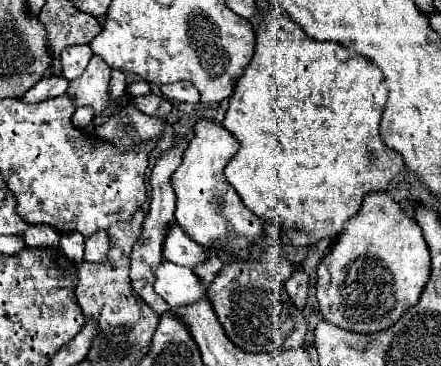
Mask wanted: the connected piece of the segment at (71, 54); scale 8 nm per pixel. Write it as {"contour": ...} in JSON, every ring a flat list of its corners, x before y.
{"contour":[[70,46,60,52,60,64,62,64,62,74,68,80,74,80,90,62,94,52,90,46]]}

